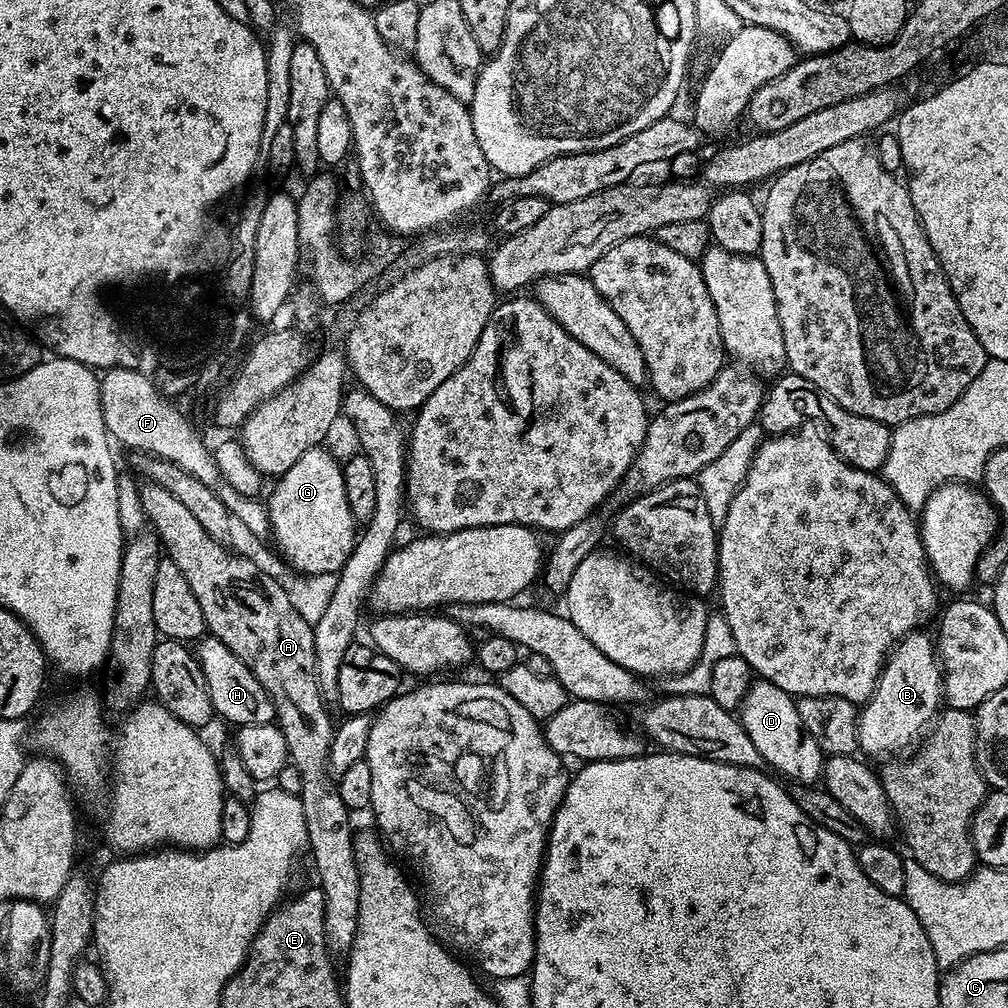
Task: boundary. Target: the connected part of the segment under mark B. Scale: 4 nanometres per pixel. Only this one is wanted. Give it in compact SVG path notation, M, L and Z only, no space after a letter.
M924 630L909 632L889 652L884 668L880 671L874 694L859 709L859 751L865 752L865 757L891 757L893 754L907 753L935 721L942 708L943 694L944 677L933 637L931 640Z

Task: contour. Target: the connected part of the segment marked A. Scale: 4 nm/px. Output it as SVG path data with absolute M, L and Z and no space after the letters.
M151 482L139 485L140 510L145 521L148 520L151 531L160 541L163 555L182 570L186 582L190 582L190 590L194 590L194 598L198 598L198 606L202 606L204 623L211 635L218 637L241 662L250 669L254 678L262 682L266 694L272 699L276 711L275 723L279 724L282 734L286 738L288 759L294 766L298 766L298 774L302 774L302 790L300 801L304 807L306 818L306 834L308 835L307 851L312 852L312 864L320 875L318 887L326 898L326 942L328 951L333 957L340 958L352 951L352 943L356 937L358 926L358 906L360 905L360 871L356 865L356 845L354 843L354 828L348 825L350 813L346 806L342 806L342 798L334 790L333 781L328 771L328 755L332 742L334 719L324 702L324 695L320 692L316 677L316 663L314 662L314 634L312 625L290 606L286 593L278 584L271 571L263 572L252 560L231 552L221 541L216 540L202 525L198 518L170 494L162 486Z

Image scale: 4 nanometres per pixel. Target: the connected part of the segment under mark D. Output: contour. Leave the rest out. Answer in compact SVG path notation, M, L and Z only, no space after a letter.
M757 679L744 695L744 703L738 709L738 719L746 734L750 734L750 742L754 742L758 754L773 773L781 772L785 781L797 780L795 783L800 786L812 786L821 779L826 757L818 742L814 742L812 735L804 731L802 718L798 718L796 700L789 692L768 680Z

